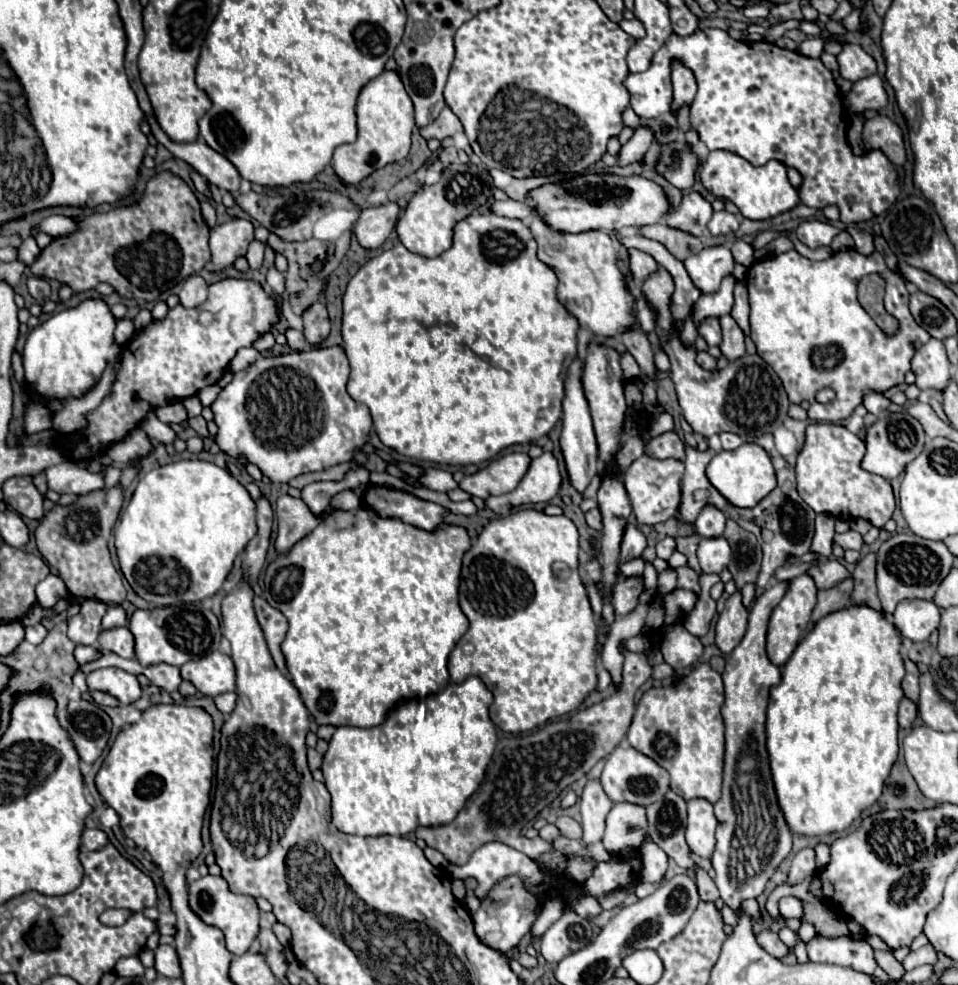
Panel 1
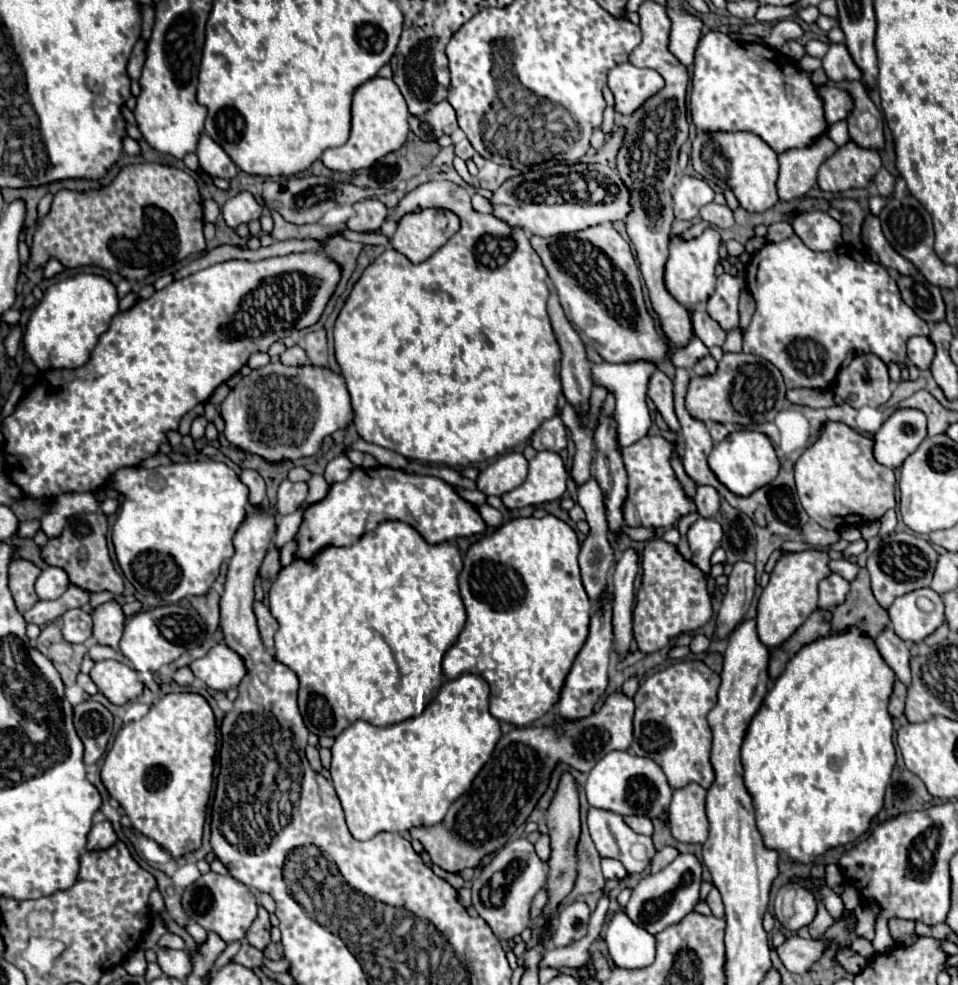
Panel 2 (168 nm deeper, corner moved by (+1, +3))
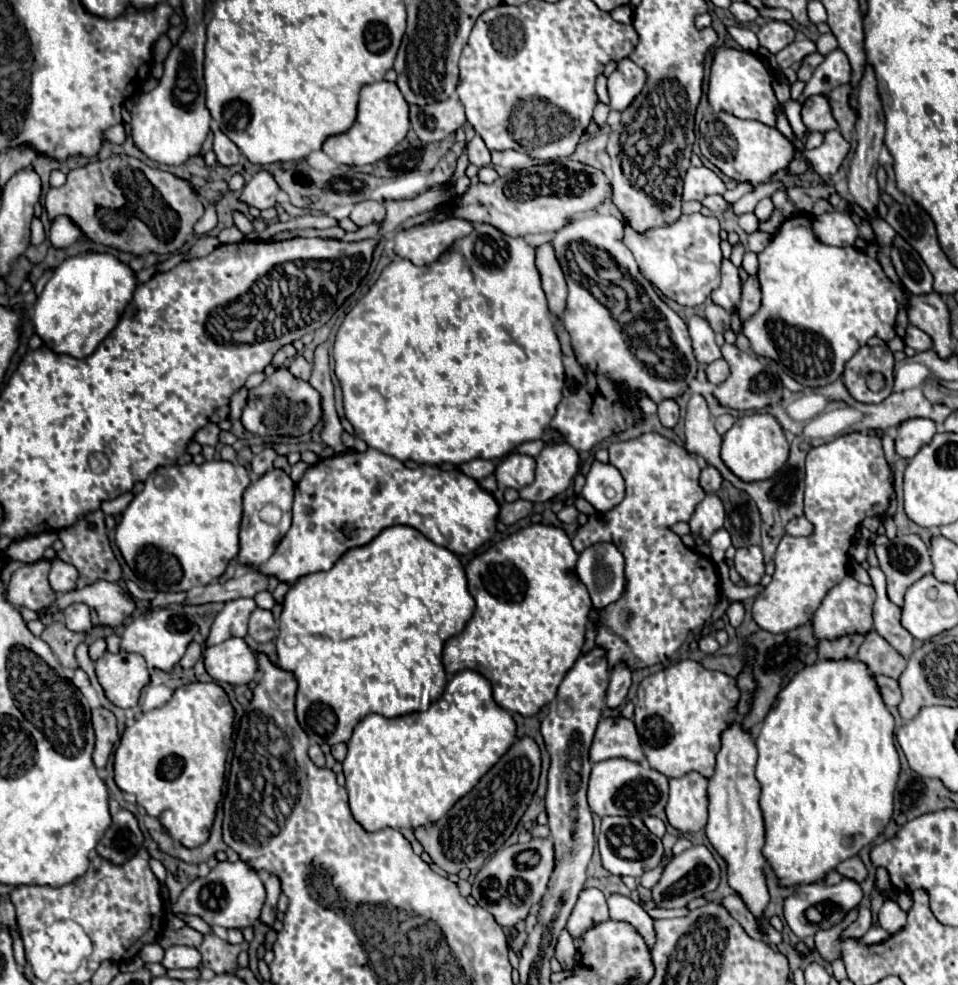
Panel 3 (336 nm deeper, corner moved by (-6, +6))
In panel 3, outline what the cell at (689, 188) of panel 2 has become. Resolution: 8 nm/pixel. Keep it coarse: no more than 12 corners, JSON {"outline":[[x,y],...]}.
{"outline":[[691,166],[683,200],[723,194],[723,180],[709,168]]}

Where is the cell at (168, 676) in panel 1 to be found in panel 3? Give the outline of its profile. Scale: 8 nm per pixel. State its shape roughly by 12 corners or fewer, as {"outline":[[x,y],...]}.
{"outline":[[253,598],[225,602],[211,626],[207,646],[245,638]]}

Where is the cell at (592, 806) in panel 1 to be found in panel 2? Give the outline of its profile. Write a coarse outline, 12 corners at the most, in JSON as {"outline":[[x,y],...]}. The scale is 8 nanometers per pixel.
{"outline":[[588,813],[598,855],[630,875],[646,871],[652,839],[634,833],[622,815]]}

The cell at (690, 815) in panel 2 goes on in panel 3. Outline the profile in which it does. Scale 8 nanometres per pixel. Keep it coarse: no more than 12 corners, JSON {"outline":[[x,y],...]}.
{"outline":[[707,778],[669,780],[667,820],[679,832],[707,824]]}

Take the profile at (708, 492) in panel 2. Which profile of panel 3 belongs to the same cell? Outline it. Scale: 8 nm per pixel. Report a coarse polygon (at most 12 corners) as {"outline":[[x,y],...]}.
{"outline":[[713,466],[701,470],[701,488],[717,492],[721,488],[721,474]]}

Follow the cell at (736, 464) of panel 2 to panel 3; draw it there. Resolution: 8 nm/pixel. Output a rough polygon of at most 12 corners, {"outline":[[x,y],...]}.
{"outline":[[741,416],[721,460],[743,482],[771,478],[789,458],[779,422]]}

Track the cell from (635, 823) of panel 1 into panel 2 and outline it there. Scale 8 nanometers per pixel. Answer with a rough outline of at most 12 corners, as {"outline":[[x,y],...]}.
{"outline":[[648,817],[626,819],[636,833],[652,835]]}

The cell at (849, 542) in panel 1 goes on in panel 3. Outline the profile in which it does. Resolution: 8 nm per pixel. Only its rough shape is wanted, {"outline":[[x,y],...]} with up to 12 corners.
{"outline":[[805,516],[787,524],[791,536],[811,536],[813,524]]}

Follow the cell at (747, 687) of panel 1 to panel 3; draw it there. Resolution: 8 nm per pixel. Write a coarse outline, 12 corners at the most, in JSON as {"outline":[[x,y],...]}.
{"outline":[[749,672],[709,780],[707,838],[767,936]]}

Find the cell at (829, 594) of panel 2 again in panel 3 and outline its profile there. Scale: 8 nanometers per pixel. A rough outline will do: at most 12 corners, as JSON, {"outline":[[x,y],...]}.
{"outline":[[845,576],[817,612],[817,638],[867,634],[873,586]]}

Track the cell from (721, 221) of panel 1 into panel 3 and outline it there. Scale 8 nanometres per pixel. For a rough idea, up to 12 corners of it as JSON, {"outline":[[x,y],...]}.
{"outline":[[707,196],[701,202],[713,214],[725,212],[729,204],[721,196]]}

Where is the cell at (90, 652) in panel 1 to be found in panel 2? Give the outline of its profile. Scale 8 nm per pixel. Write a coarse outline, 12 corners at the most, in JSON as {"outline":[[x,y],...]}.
{"outline":[[92,645],[88,655],[92,661],[116,659],[128,663],[128,659],[106,645]]}

